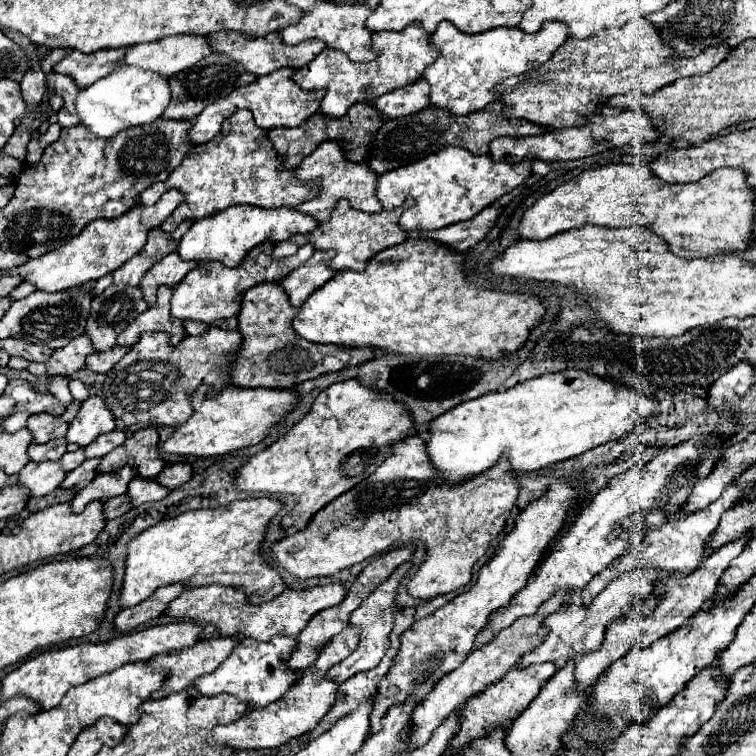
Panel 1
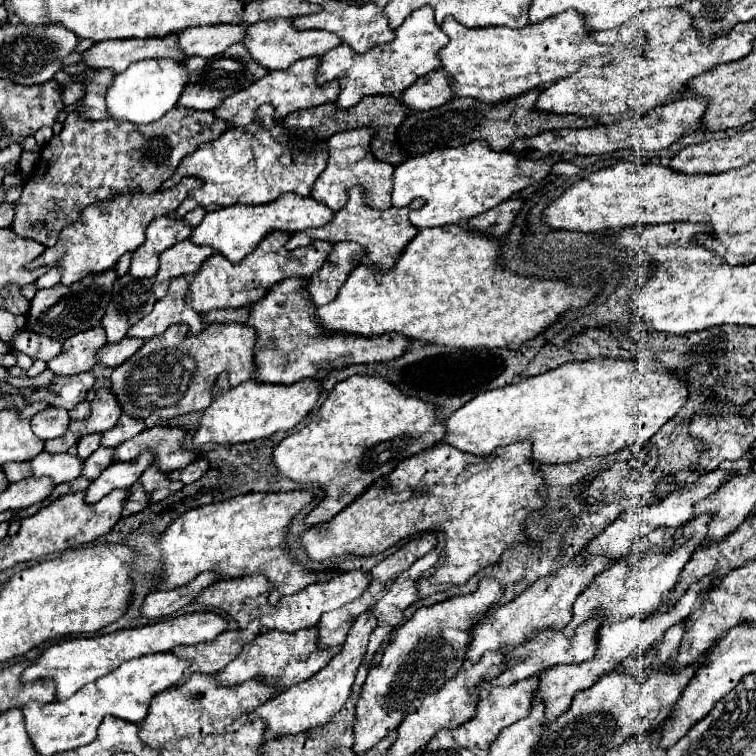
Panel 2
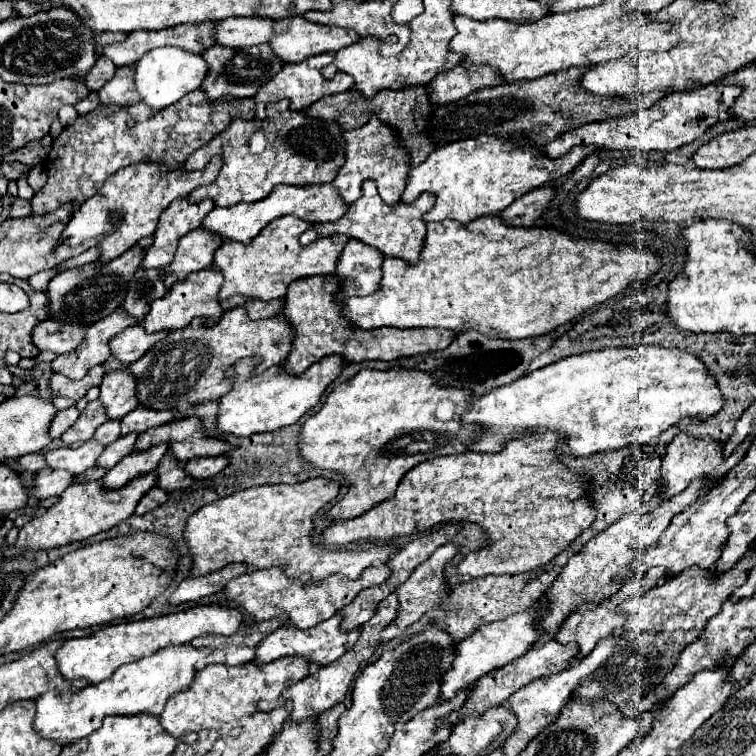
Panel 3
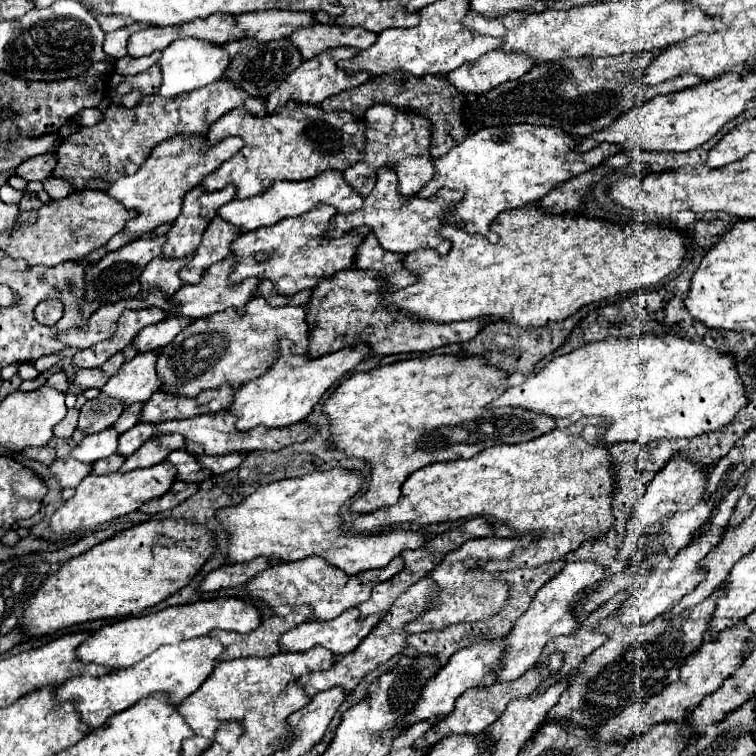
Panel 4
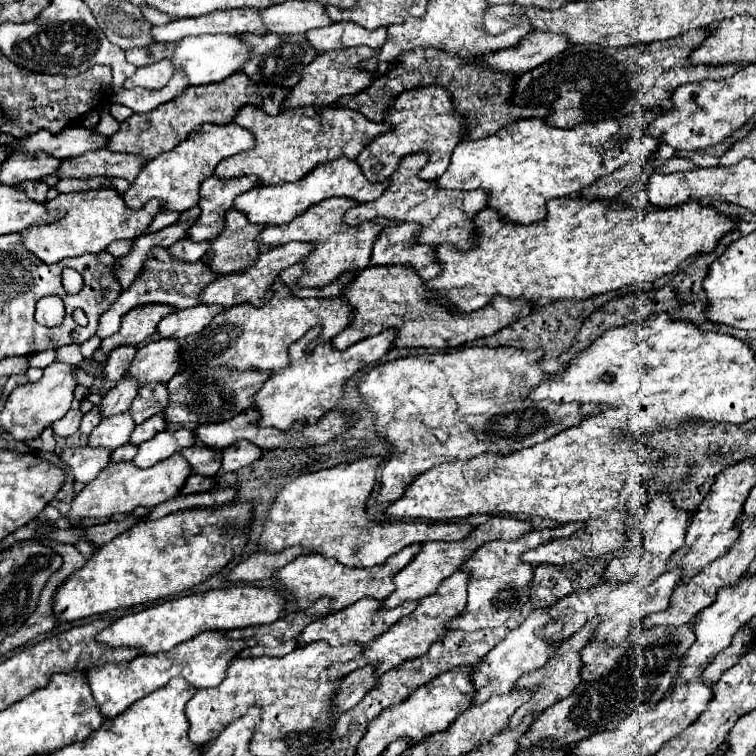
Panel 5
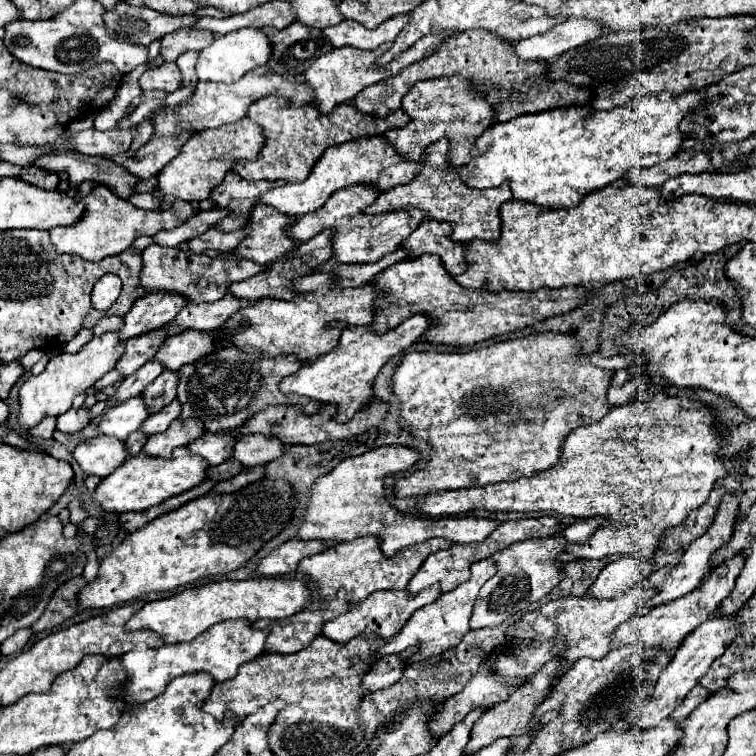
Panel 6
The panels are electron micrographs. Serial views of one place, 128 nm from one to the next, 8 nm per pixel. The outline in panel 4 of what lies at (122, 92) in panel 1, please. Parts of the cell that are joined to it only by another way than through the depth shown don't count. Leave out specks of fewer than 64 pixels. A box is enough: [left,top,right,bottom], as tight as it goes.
[158,38,230,96]

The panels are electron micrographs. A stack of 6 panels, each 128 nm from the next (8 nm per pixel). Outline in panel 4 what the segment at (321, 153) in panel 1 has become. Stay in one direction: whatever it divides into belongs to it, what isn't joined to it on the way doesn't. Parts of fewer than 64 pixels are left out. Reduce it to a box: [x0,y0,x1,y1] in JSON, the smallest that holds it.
[344,104,436,196]

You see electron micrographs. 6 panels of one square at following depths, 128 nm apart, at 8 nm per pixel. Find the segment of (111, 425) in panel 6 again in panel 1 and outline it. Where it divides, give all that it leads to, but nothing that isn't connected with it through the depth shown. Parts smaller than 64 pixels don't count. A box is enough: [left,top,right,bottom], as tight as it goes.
[18,462,66,496]

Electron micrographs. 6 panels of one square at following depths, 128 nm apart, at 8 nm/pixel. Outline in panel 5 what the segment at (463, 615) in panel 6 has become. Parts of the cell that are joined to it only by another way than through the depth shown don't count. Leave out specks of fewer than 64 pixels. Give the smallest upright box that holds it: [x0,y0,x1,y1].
[326,570,470,680]

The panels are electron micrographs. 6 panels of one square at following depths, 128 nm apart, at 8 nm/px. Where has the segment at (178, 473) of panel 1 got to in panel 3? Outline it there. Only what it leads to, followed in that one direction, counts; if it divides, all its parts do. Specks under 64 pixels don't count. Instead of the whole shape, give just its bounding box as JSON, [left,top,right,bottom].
[186,456,228,478]

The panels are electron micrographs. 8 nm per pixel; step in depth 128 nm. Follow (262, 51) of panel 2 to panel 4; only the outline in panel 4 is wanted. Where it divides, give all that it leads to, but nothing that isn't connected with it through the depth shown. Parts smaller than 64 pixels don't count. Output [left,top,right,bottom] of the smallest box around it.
[290,24,378,58]

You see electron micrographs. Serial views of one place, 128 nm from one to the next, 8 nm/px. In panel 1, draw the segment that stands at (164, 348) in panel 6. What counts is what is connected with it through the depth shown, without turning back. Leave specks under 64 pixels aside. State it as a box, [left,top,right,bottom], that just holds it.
[66,396,116,446]

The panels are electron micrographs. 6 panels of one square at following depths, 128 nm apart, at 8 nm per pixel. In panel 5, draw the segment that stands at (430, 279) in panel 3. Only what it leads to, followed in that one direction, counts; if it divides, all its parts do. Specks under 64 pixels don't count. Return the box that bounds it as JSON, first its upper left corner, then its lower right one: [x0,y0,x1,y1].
[426,196,738,312]

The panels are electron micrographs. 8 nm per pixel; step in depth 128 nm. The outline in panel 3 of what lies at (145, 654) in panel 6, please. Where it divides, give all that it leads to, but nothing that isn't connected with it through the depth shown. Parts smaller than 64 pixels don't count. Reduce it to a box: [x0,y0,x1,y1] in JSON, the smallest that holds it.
[34,644,212,744]

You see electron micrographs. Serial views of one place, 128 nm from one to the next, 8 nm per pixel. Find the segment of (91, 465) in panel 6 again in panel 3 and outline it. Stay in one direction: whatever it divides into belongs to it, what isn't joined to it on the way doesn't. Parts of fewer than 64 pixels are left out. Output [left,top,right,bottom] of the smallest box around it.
[28,466,74,500]

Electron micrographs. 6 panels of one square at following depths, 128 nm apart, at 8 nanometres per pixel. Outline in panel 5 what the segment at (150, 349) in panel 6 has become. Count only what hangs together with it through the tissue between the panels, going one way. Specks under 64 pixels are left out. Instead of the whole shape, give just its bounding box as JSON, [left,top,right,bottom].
[104,346,138,382]

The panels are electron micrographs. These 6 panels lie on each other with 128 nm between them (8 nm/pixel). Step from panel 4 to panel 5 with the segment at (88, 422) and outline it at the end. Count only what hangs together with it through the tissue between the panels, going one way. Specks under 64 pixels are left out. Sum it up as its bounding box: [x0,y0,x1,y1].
[98,378,140,418]

